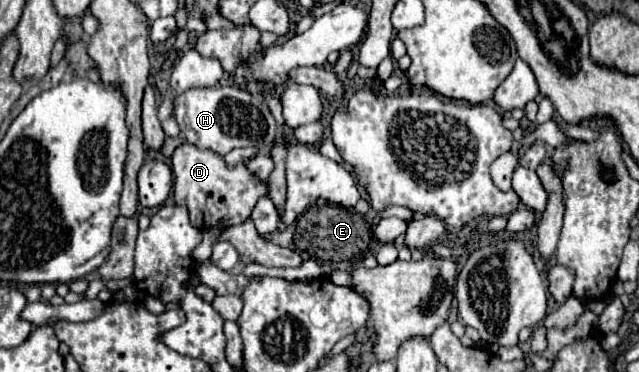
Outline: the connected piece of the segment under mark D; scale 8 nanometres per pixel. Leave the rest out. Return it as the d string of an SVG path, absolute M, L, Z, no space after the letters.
M181 143L173 157L173 195L175 203L183 203L191 211L191 223L199 229L213 227L219 219L227 219L231 225L243 223L259 197L267 195L265 183L255 183L253 175L247 171L245 163L237 163L235 167L227 167L225 159L209 149L199 149L191 143Z

